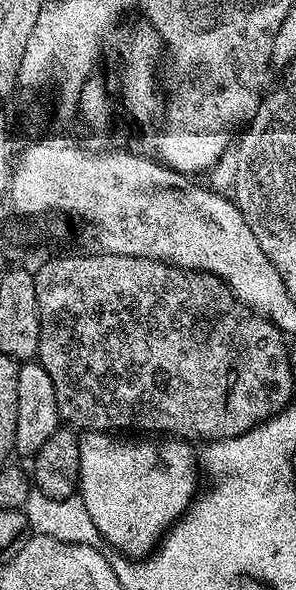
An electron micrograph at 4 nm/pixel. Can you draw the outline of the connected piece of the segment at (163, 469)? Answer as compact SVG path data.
M88 431L79 440L79 490L85 509L89 517L93 517L93 525L99 531L100 540L105 544L112 543L116 552L128 557L146 557L159 546L164 535L167 534L168 527L172 527L176 519L179 519L197 498L199 487L199 475L201 467L197 462L197 451L194 451L192 444L186 439L178 437L131 437L135 439L118 439L120 436L106 431Z

